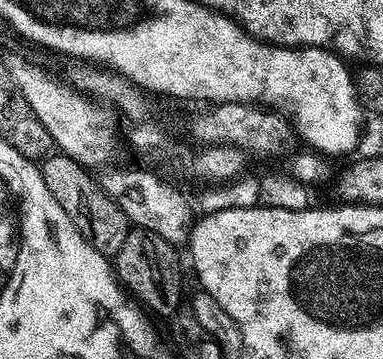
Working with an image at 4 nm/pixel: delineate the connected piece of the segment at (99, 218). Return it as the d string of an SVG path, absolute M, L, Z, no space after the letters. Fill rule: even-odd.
M54 151L40 162L41 181L47 183L49 195L55 199L59 207L63 207L65 216L79 227L79 231L104 257L116 257L119 247L123 247L123 239L127 239L131 223L127 215L117 206L116 201L105 193L100 180L92 177L90 170L66 153Z

